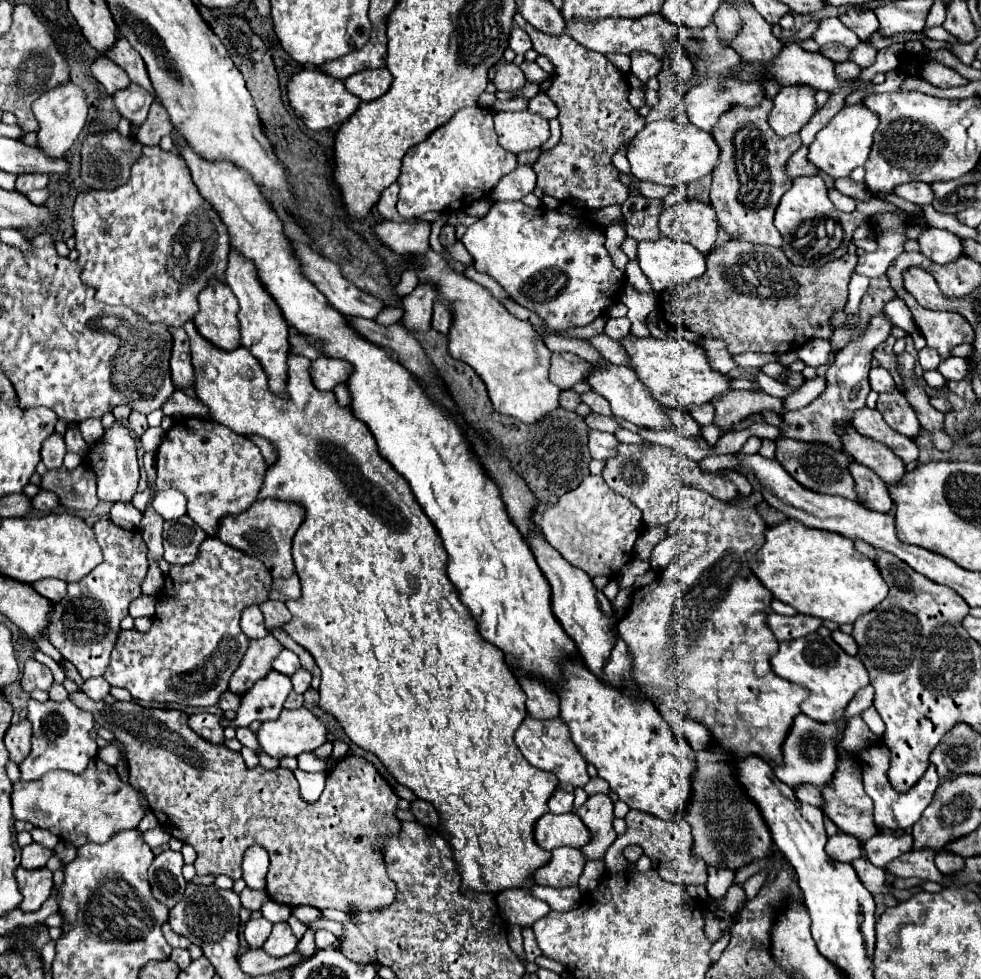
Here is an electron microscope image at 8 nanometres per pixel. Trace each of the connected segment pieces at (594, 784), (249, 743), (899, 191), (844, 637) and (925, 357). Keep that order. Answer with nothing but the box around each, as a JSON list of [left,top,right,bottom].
[[584,776,610,794],[236,728,258,752],[894,182,934,204],[832,630,858,656],[918,348,940,370]]

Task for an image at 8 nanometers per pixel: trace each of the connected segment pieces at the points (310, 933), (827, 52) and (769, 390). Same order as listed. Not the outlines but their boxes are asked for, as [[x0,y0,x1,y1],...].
[[298,930,316,960],[820,44,850,62],[752,372,794,399]]

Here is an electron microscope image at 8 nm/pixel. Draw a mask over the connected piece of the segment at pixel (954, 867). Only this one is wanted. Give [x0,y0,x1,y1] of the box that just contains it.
[934,848,964,874]

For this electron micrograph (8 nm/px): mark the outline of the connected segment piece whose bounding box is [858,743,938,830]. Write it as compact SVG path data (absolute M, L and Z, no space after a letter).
M878 743L870 746L866 752L860 752L860 758L858 758L860 766L862 766L862 778L864 778L864 790L866 794L872 798L874 802L874 810L872 810L872 816L874 816L874 824L882 830L882 828L890 828L890 830L898 830L898 828L910 828L920 816L922 812L926 810L926 806L930 804L936 788L938 788L938 774L936 774L936 768L930 766L926 770L926 774L922 776L922 780L906 794L900 794L896 790L892 790L888 778L886 778L886 770L890 766L890 752L885 744Z

